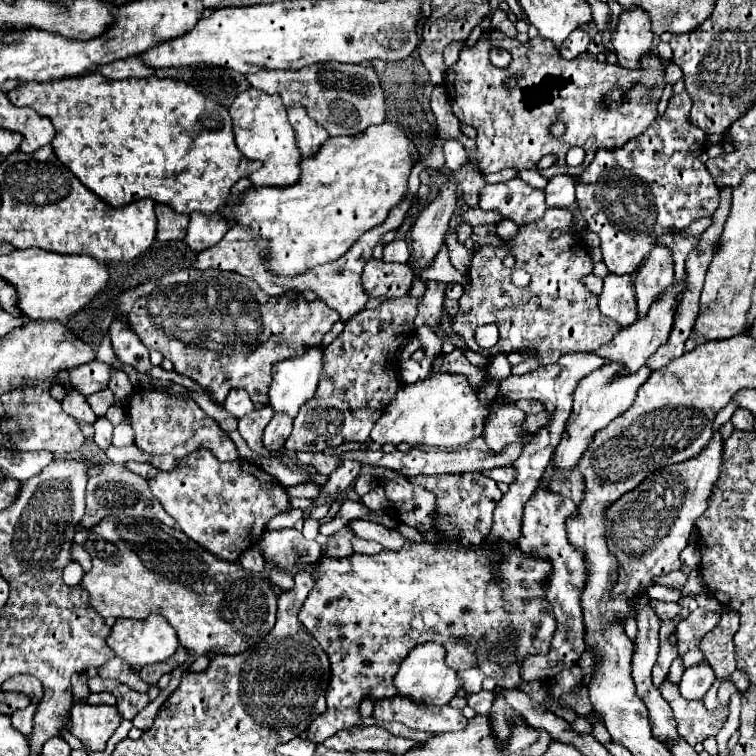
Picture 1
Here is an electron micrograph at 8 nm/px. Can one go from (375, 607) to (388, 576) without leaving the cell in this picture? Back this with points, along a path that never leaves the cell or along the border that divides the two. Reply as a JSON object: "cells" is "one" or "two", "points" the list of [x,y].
{"cells":"one","points":[[377,605]]}

